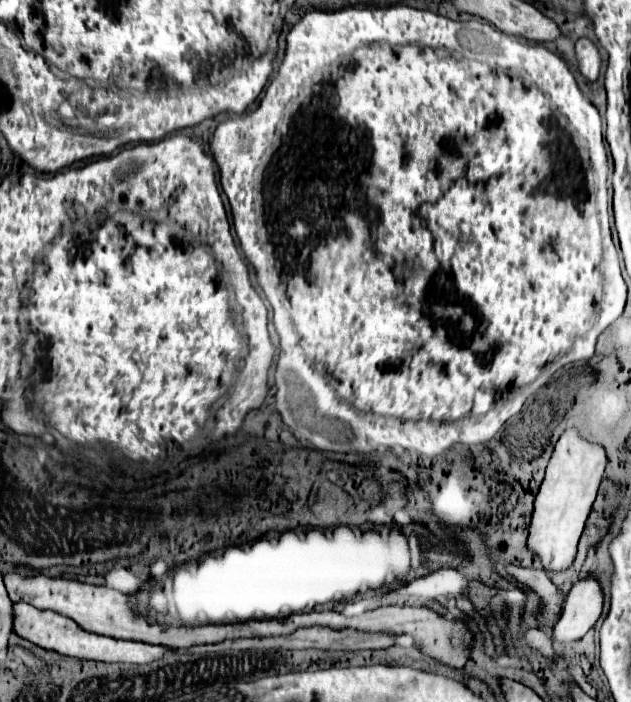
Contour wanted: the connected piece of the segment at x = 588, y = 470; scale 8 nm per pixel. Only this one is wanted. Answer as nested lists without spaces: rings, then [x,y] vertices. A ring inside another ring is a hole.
[[[566,430],[548,462],[546,478],[534,500],[534,514],[528,534],[528,550],[540,558],[546,572],[566,572],[578,550],[578,540],[592,510],[600,480],[606,468],[606,452],[602,446],[590,444],[580,438],[576,430]]]

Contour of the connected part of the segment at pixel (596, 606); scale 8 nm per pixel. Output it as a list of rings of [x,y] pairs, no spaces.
[[[586,578],[572,586],[570,600],[566,600],[566,614],[552,628],[554,642],[566,646],[580,640],[598,620],[602,612],[602,590],[598,580]]]

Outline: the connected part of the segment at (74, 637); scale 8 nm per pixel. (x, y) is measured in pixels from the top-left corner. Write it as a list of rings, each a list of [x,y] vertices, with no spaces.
[[[16,602],[12,608],[12,632],[38,644],[44,650],[54,650],[62,656],[74,656],[74,658],[86,658],[86,660],[152,664],[157,660],[162,660],[164,654],[174,654],[174,648],[168,648],[168,646],[148,644],[148,642],[138,642],[138,640],[120,640],[120,638],[110,638],[110,636],[86,632],[74,620],[70,620],[58,612],[38,610],[38,608],[24,604],[24,602]]]

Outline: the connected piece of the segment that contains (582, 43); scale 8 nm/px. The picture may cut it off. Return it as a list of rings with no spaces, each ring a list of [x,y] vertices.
[[[580,38],[574,46],[576,50],[576,64],[578,64],[578,70],[580,74],[594,82],[600,74],[600,54],[598,54],[598,48],[588,40],[588,38]]]

